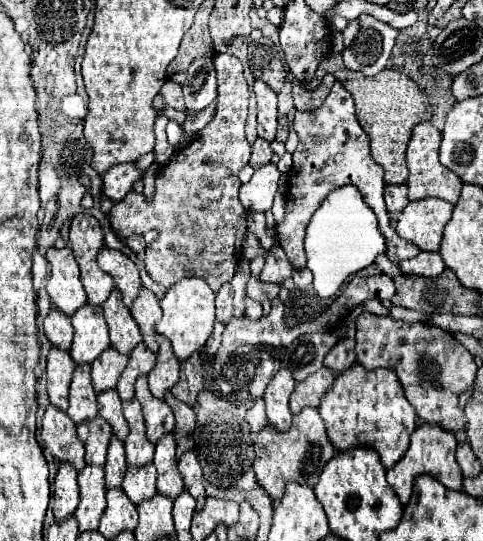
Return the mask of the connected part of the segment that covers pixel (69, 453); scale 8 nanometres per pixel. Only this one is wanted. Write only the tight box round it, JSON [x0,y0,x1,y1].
[41,405,85,471]

